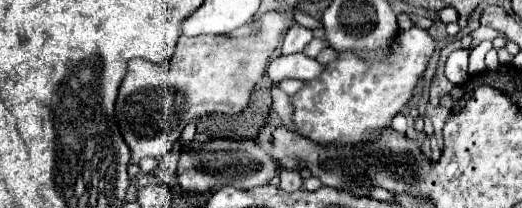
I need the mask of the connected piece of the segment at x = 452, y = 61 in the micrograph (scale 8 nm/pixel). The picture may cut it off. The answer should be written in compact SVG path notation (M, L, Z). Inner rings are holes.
M455 50L452 52L445 64L445 75L453 83L465 84L467 78L469 78L469 72L467 72L467 58L469 58L469 52L467 50Z

